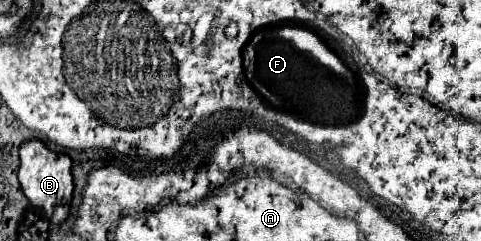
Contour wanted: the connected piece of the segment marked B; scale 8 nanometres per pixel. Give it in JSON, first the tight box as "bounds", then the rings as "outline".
{"bounds":[18,139,72,223],"outline":[[[28,139],[20,145],[20,169],[18,179],[22,185],[24,195],[30,199],[34,207],[38,207],[52,223],[62,223],[70,211],[72,199],[72,175],[70,175],[72,161],[64,153],[50,151],[42,141]]]}

